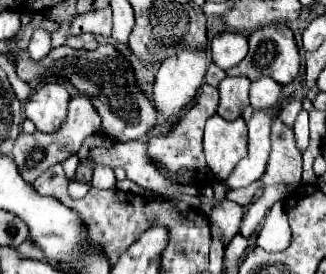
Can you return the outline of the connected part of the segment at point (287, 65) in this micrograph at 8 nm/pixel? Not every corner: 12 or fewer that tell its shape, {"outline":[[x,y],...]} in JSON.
{"outline":[[268,24],[248,36],[246,58],[226,70],[290,84],[298,74],[294,34]]}

